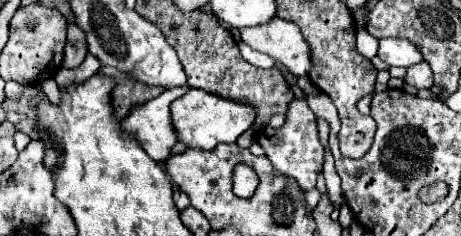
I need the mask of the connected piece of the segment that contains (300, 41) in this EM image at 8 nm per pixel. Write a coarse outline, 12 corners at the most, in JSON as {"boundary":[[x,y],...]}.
{"boundary":[[282,18],[242,28],[240,38],[294,76],[308,76],[310,46]]}

